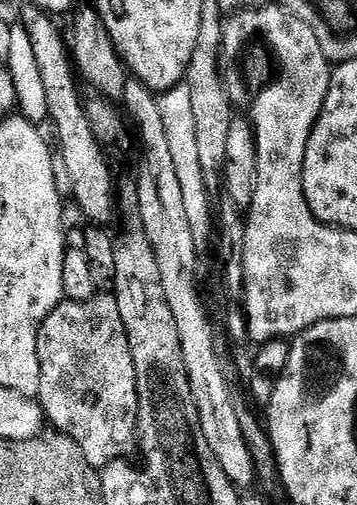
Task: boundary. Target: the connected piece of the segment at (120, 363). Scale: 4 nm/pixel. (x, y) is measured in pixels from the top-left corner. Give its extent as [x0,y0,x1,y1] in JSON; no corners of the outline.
[38,293,140,469]

